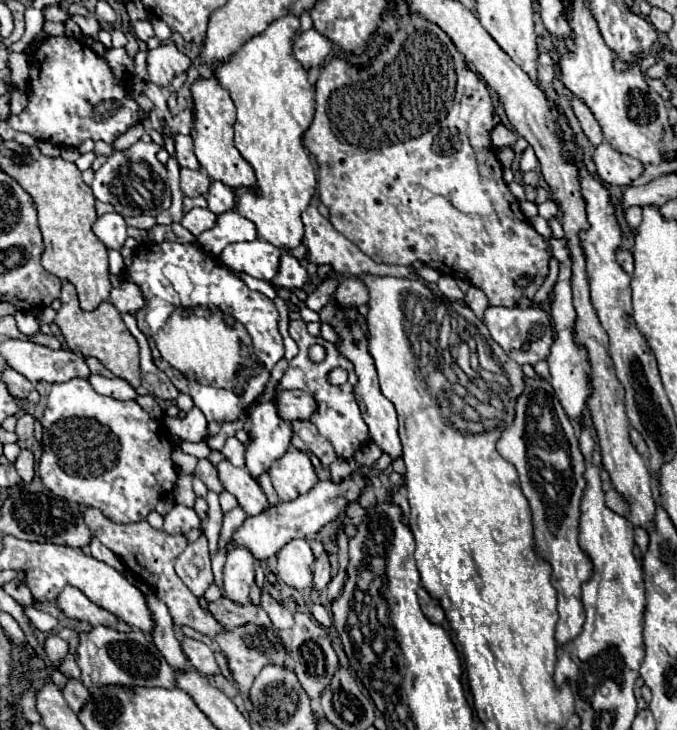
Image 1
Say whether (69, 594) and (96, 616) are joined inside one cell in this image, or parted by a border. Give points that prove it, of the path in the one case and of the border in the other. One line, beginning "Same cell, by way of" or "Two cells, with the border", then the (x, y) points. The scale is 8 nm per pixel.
Same cell, by way of (84, 605)

